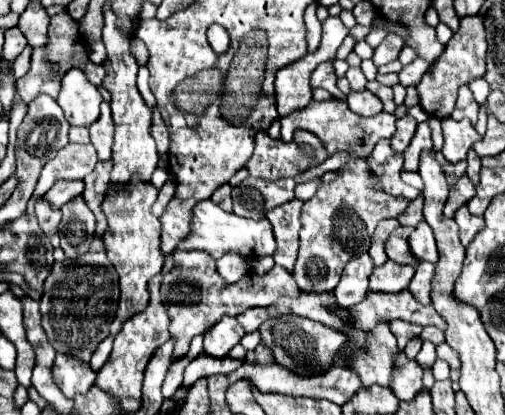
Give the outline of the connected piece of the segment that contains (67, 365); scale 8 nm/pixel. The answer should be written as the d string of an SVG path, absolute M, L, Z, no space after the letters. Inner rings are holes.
M57 354L53 362L53 380L67 398L85 394L95 382L95 372L81 360Z

